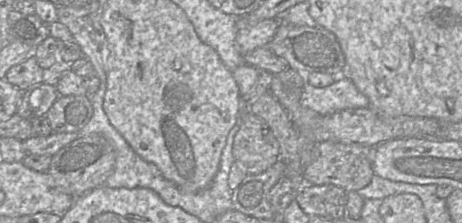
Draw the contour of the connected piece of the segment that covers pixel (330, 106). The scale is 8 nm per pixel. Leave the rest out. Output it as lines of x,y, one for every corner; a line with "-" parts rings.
342,74
336,76
334,83
323,88
305,83
300,104
320,115
327,115
346,109
367,108
369,99
349,77

